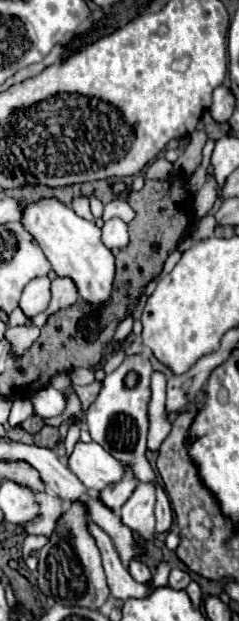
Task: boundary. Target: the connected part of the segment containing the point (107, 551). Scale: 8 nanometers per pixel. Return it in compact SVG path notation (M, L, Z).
M86 523L86 529L88 533L94 537L100 553L102 553L102 563L104 563L104 571L106 571L106 577L108 577L108 587L110 587L110 593L112 597L116 599L130 599L130 597L146 597L146 593L150 593L150 589L146 589L142 583L136 583L128 569L124 569L114 545L112 545L112 539L94 523Z

